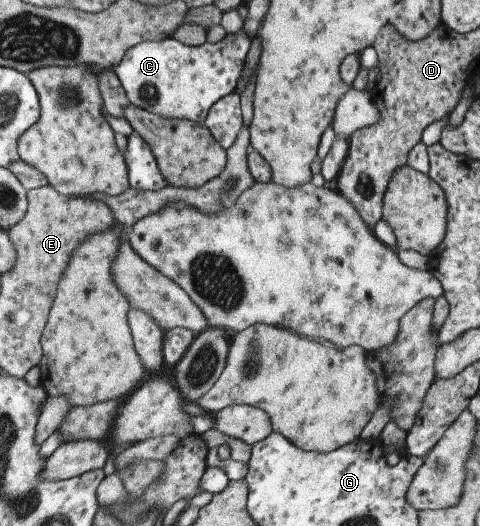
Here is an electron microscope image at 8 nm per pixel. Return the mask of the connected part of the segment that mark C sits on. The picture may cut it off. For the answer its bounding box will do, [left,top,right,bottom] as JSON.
[114,28,253,124]

